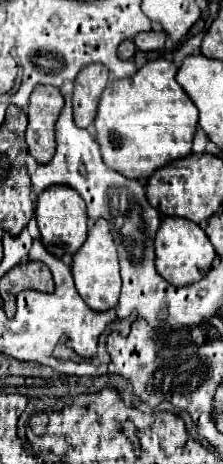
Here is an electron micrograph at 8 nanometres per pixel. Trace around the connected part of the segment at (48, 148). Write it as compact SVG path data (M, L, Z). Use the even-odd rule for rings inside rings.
M38 84L28 104L26 144L38 164L46 164L54 156L54 124L64 108L64 98L56 86Z

